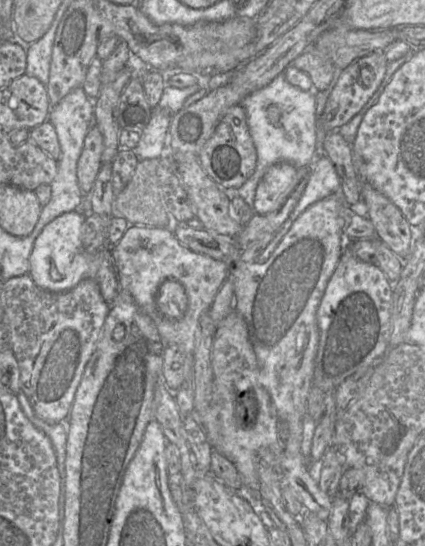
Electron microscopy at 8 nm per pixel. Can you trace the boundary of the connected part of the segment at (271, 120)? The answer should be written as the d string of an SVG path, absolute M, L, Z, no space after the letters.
M283 75L274 78L265 87L249 94L239 104L247 117L257 161L254 173L235 193L253 210L256 188L266 170L274 164L286 162L298 168L307 168L317 157L315 91L303 91L290 85Z

